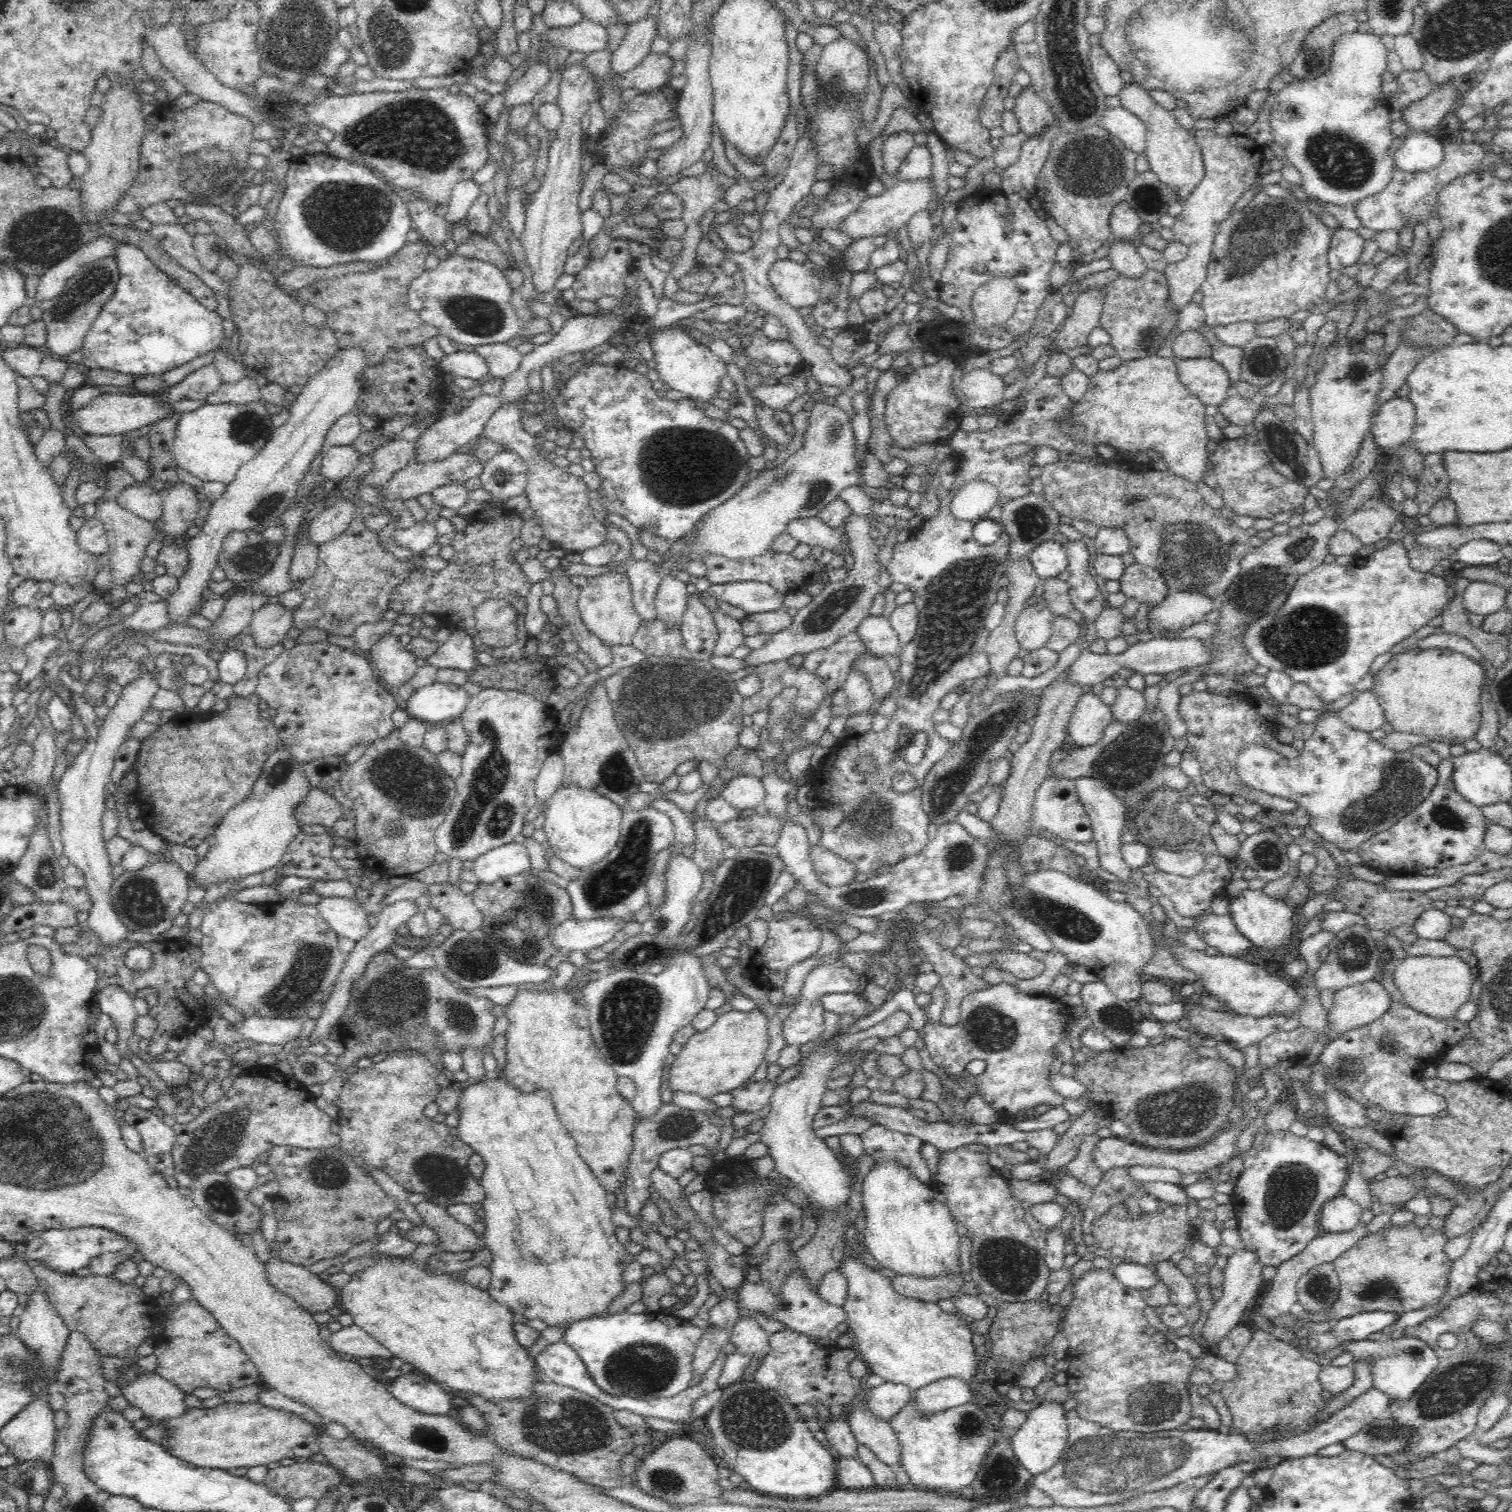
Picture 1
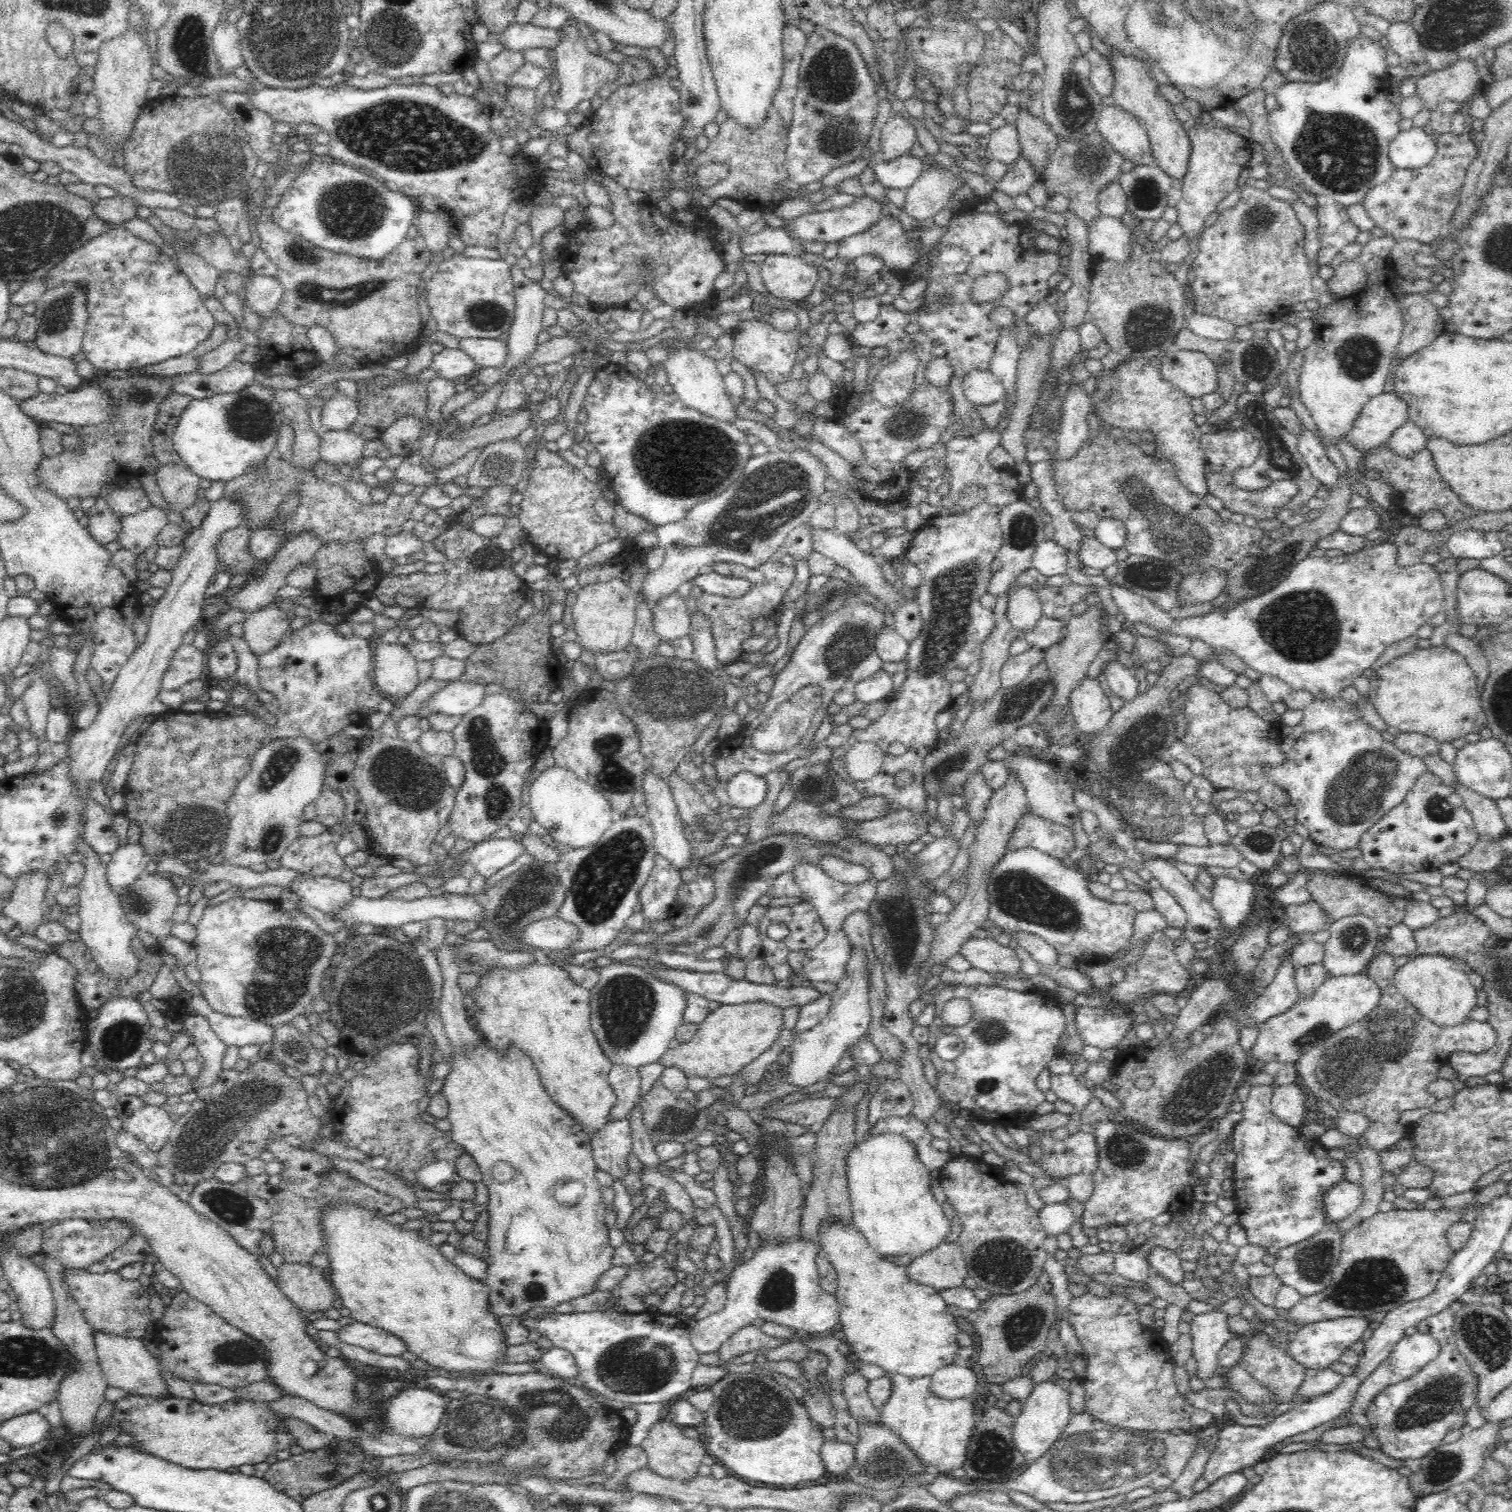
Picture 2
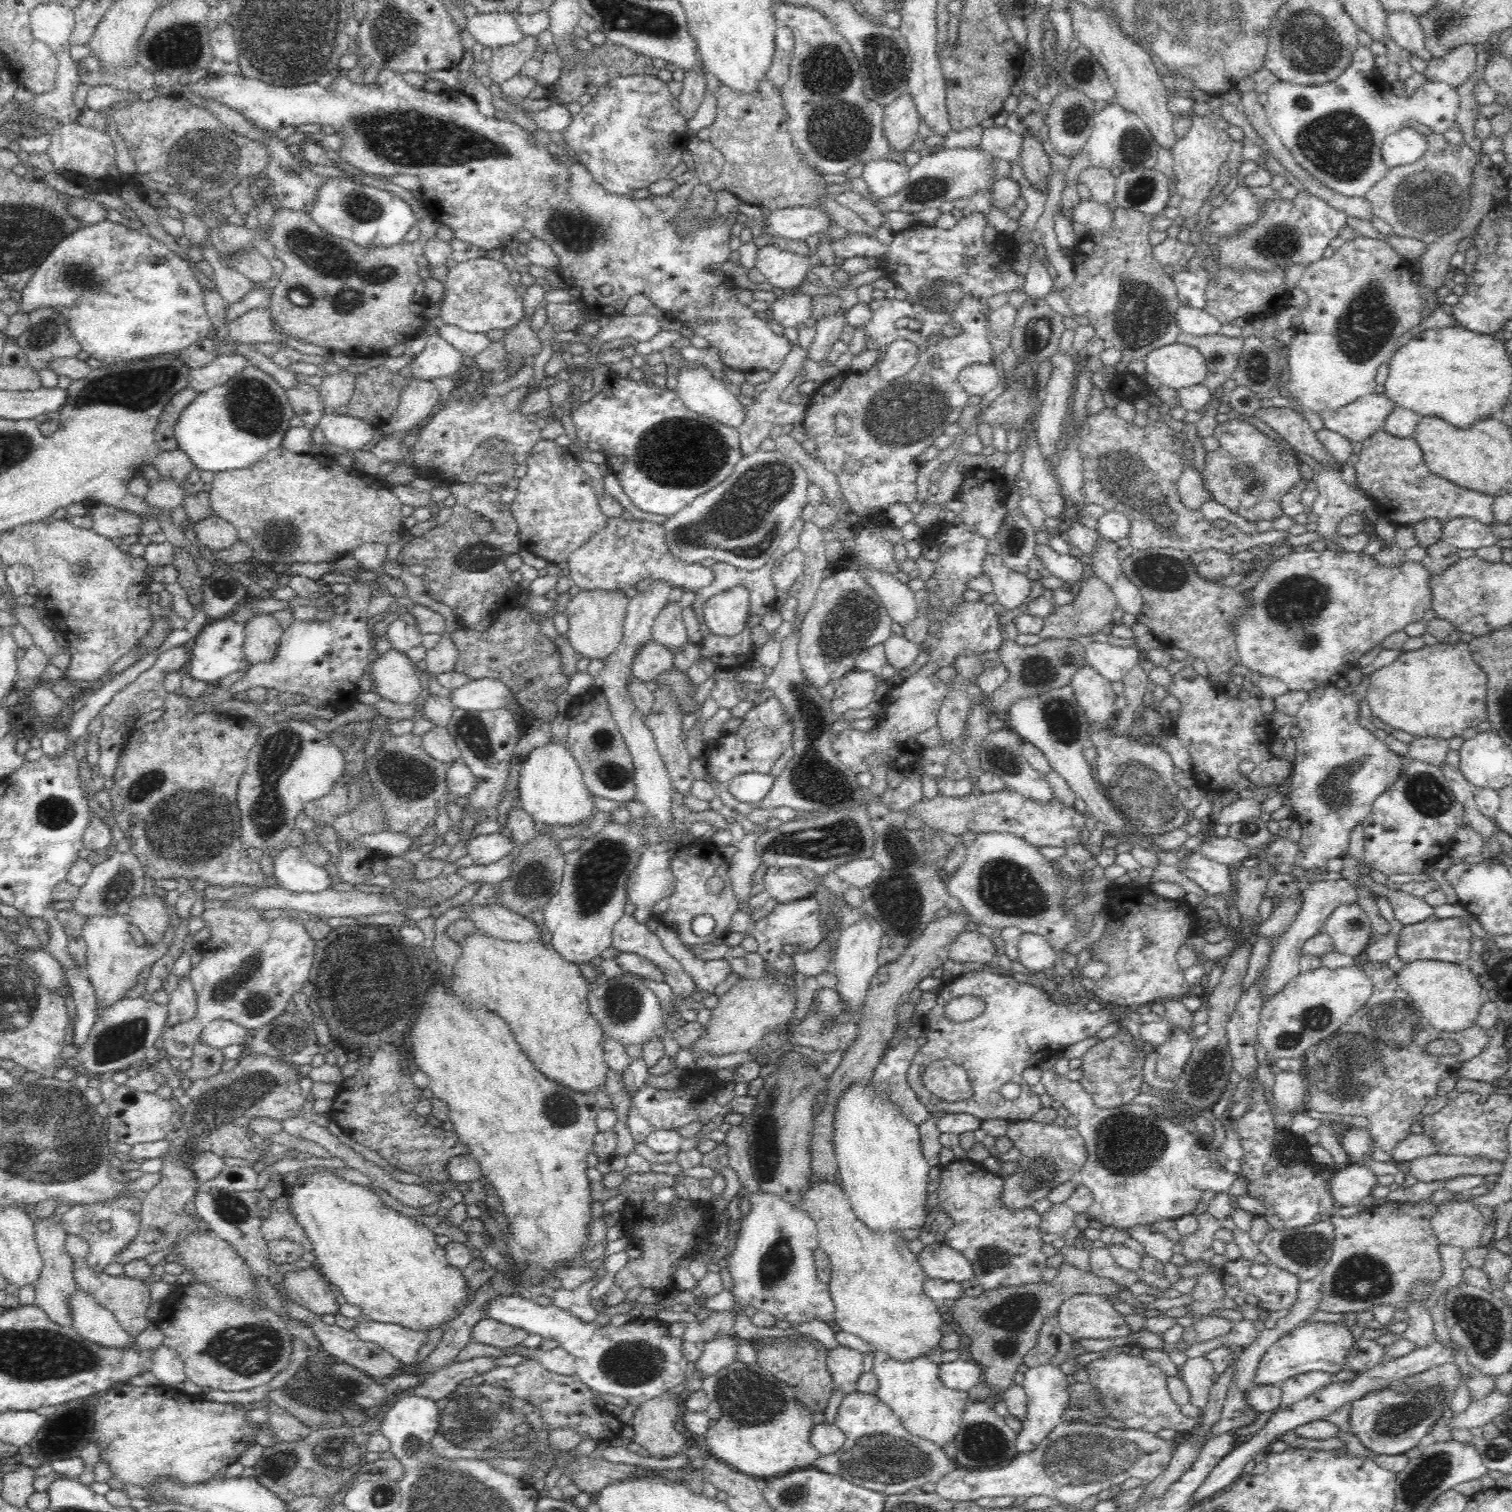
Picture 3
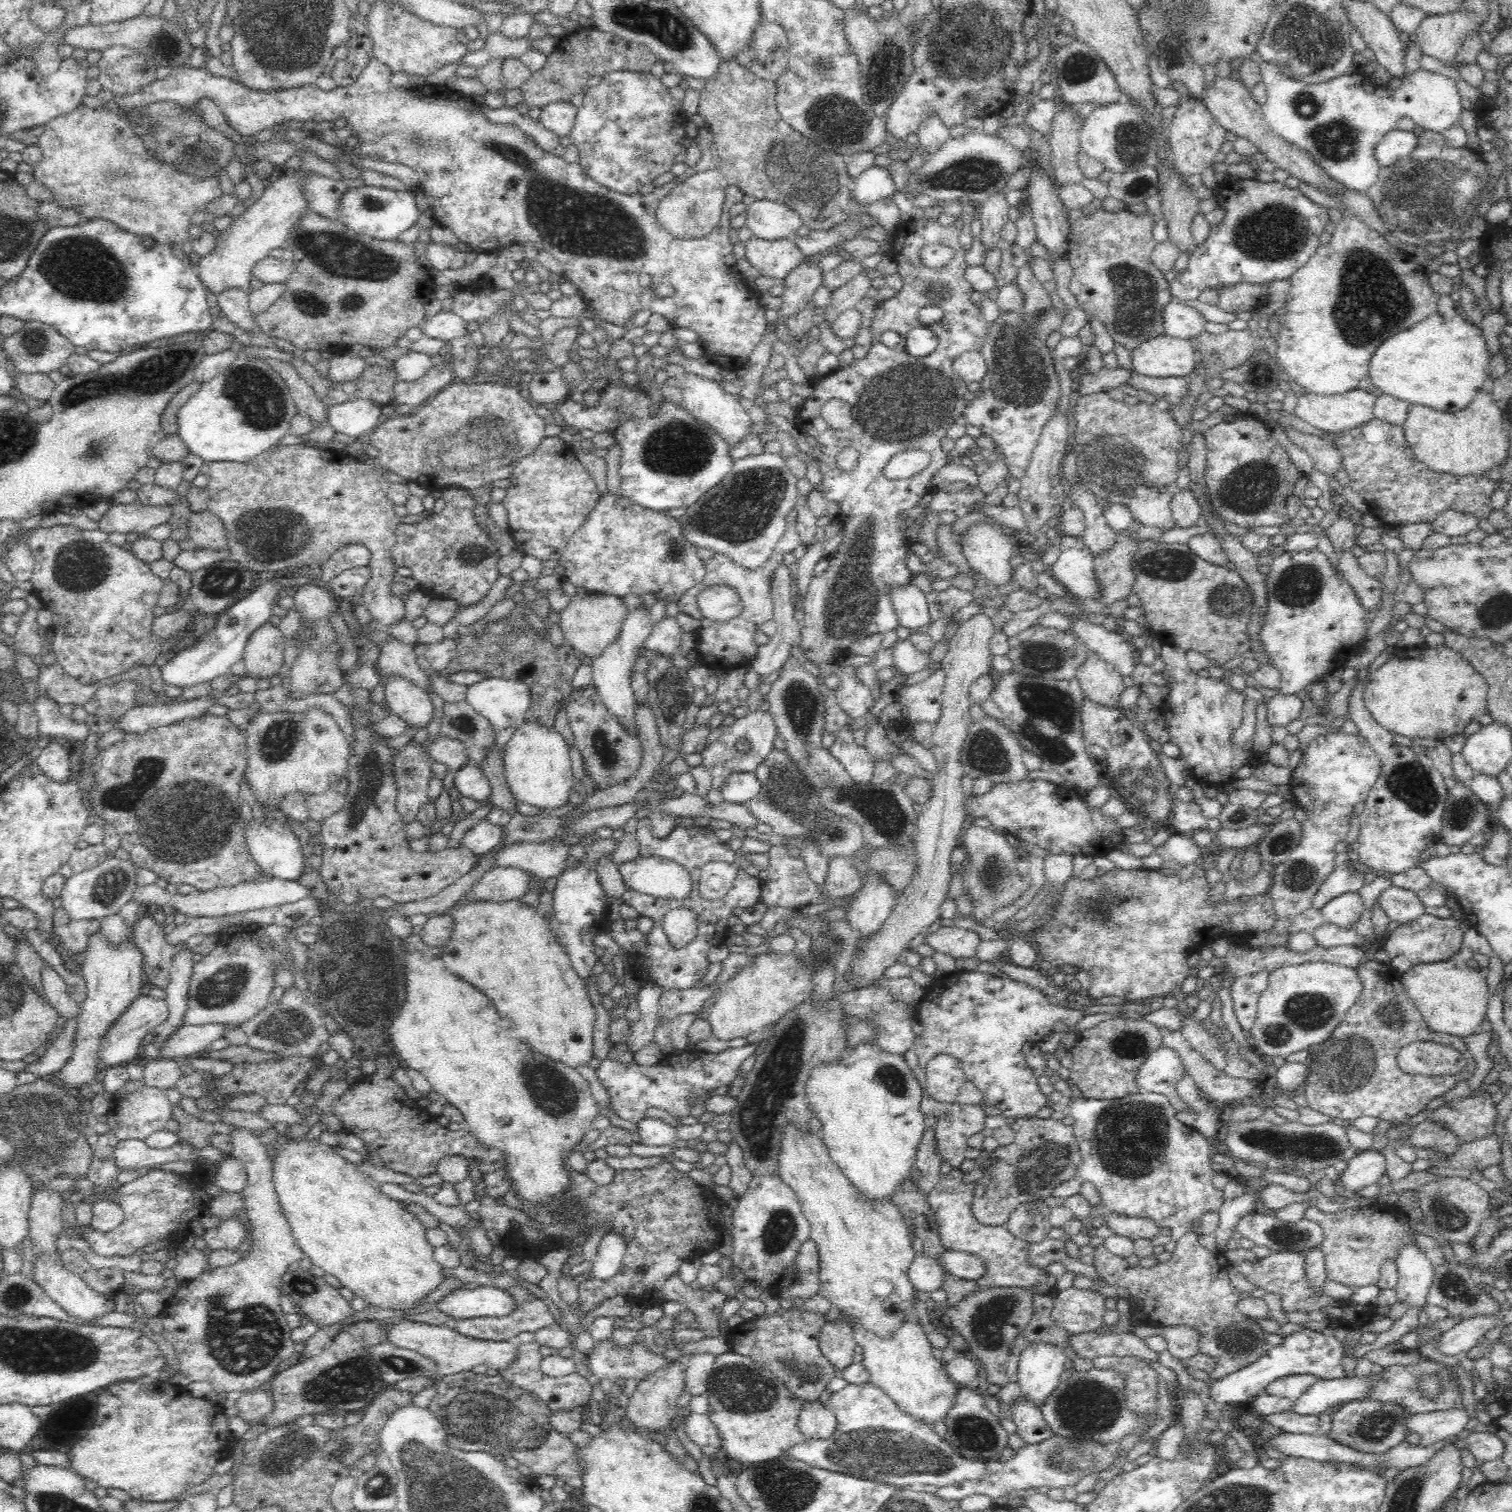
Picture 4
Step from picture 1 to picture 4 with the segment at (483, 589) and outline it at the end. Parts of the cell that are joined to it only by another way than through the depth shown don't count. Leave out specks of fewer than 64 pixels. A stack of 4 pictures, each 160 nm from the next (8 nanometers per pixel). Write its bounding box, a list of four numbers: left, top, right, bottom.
[391,487,502,608]

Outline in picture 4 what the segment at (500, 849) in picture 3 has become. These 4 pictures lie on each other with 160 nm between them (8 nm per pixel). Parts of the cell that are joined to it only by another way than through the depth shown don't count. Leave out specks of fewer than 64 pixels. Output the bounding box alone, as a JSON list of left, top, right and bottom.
[462,818,503,856]

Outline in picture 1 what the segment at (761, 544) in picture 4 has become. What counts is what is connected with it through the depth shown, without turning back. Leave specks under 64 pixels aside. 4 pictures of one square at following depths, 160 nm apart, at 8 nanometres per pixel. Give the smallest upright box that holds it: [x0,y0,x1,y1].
[682,397,861,558]

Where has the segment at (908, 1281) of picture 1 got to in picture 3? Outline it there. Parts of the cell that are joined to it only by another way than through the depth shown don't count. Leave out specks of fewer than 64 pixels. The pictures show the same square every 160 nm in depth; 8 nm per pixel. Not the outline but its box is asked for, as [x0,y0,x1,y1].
[916,1242,974,1285]

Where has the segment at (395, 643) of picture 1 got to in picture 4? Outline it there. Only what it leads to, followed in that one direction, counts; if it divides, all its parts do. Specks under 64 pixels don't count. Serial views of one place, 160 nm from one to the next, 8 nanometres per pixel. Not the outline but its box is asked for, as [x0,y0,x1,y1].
[384,673,434,728]

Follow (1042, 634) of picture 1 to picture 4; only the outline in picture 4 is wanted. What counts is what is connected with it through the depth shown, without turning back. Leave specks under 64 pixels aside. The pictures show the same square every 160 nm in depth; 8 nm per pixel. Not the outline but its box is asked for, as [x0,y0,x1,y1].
[962,522,1016,587]

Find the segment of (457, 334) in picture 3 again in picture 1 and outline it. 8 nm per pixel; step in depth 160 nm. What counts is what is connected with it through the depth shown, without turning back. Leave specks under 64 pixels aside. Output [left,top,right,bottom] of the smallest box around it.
[475,343,523,380]

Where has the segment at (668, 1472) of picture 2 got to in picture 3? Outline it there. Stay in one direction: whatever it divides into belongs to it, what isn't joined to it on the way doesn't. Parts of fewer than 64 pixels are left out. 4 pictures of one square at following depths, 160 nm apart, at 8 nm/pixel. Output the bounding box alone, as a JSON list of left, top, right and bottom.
[632,1393,690,1458]

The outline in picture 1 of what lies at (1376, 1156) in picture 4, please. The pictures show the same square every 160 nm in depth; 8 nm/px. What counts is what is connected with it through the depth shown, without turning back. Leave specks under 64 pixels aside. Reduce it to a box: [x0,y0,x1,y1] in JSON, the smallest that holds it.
[1319,1194,1361,1234]

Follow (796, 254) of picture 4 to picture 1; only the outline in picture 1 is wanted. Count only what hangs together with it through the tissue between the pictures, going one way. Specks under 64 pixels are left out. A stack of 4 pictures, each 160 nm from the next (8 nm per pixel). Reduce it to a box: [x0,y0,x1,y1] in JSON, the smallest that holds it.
[769,260,821,309]

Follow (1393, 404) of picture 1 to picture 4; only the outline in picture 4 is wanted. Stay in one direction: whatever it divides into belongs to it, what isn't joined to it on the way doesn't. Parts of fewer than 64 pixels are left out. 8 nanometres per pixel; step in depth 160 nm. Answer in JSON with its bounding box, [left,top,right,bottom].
[1296,390,1378,437]

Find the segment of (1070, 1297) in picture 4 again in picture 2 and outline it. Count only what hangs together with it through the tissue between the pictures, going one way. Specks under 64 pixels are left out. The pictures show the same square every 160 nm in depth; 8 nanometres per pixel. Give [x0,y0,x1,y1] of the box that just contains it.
[1066,1287,1195,1433]

